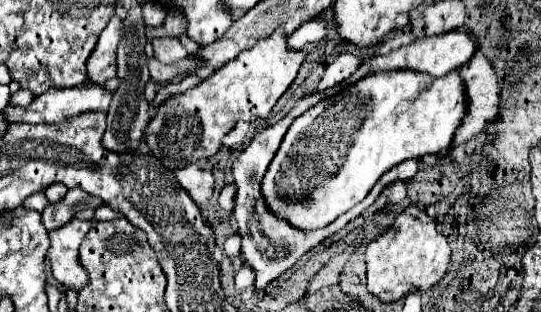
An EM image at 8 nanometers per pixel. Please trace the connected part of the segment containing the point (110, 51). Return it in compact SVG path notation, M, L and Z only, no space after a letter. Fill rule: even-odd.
M112 16L108 26L102 30L96 48L92 50L86 70L88 70L88 80L94 80L96 84L104 84L106 80L116 76L116 46L124 34L124 24L120 16Z

